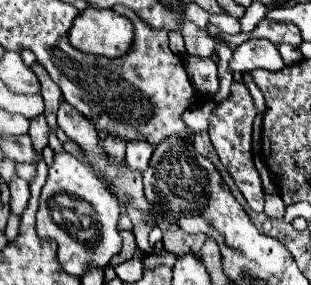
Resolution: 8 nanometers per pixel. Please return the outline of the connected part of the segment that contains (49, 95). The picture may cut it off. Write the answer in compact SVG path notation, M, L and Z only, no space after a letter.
M33 63L31 69L35 71L35 75L39 77L39 83L41 83L41 97L45 101L45 117L47 117L47 123L49 127L53 129L55 123L55 115L57 115L57 109L59 109L59 101L61 101L61 89L51 81L49 73L39 65L39 63Z

